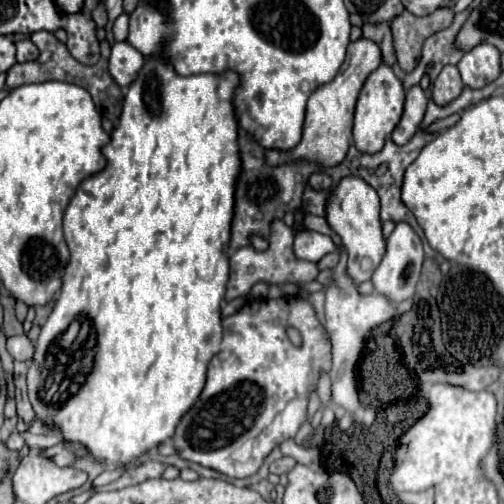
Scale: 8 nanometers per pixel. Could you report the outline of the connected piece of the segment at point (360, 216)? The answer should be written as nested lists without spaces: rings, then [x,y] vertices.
[[[354,175],[344,177],[332,191],[326,203],[326,221],[330,229],[340,235],[346,251],[348,251],[348,263],[346,273],[354,281],[354,285],[370,279],[374,269],[378,267],[386,241],[382,237],[382,225],[380,225],[380,199],[376,191],[364,183],[364,179],[356,179]]]

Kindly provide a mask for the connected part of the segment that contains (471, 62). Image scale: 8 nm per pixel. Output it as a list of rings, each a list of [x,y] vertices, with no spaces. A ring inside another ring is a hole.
[[[480,43],[472,51],[466,51],[458,63],[464,85],[480,89],[492,83],[500,73],[500,51],[490,43]]]

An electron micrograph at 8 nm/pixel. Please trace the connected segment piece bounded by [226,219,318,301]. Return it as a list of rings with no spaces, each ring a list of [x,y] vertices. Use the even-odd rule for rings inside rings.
[[[276,219],[274,231],[270,233],[270,245],[266,251],[240,247],[230,257],[230,281],[226,289],[226,301],[232,301],[236,297],[246,297],[256,283],[274,283],[274,285],[286,285],[286,283],[298,283],[298,281],[312,283],[318,277],[318,267],[308,261],[298,261],[292,253],[292,241],[294,241],[294,231],[286,227],[284,221]]]

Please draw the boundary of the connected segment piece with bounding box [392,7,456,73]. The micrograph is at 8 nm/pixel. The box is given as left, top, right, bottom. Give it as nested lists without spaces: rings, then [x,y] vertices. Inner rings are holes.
[[[442,7],[424,17],[416,17],[410,11],[402,11],[396,19],[392,19],[394,51],[396,51],[398,65],[404,73],[410,73],[416,69],[422,55],[424,41],[436,31],[450,27],[454,21],[454,15],[456,13],[452,7]]]

